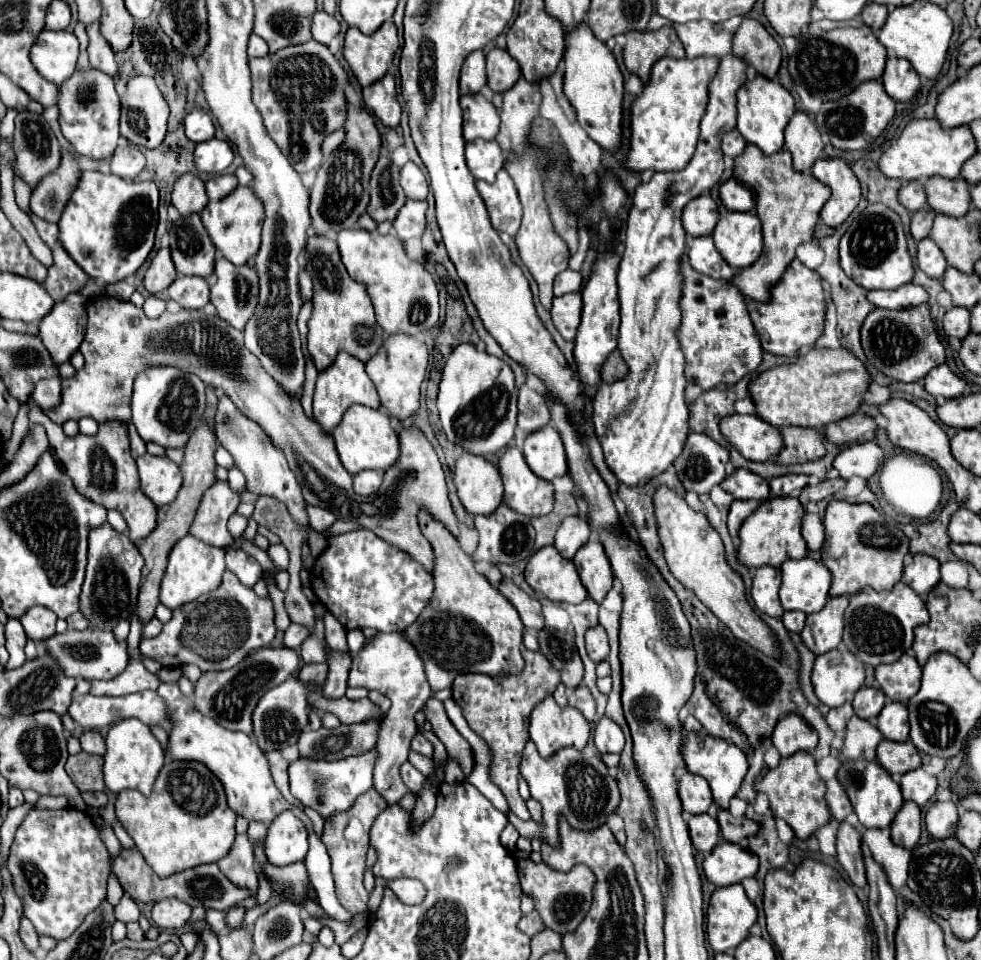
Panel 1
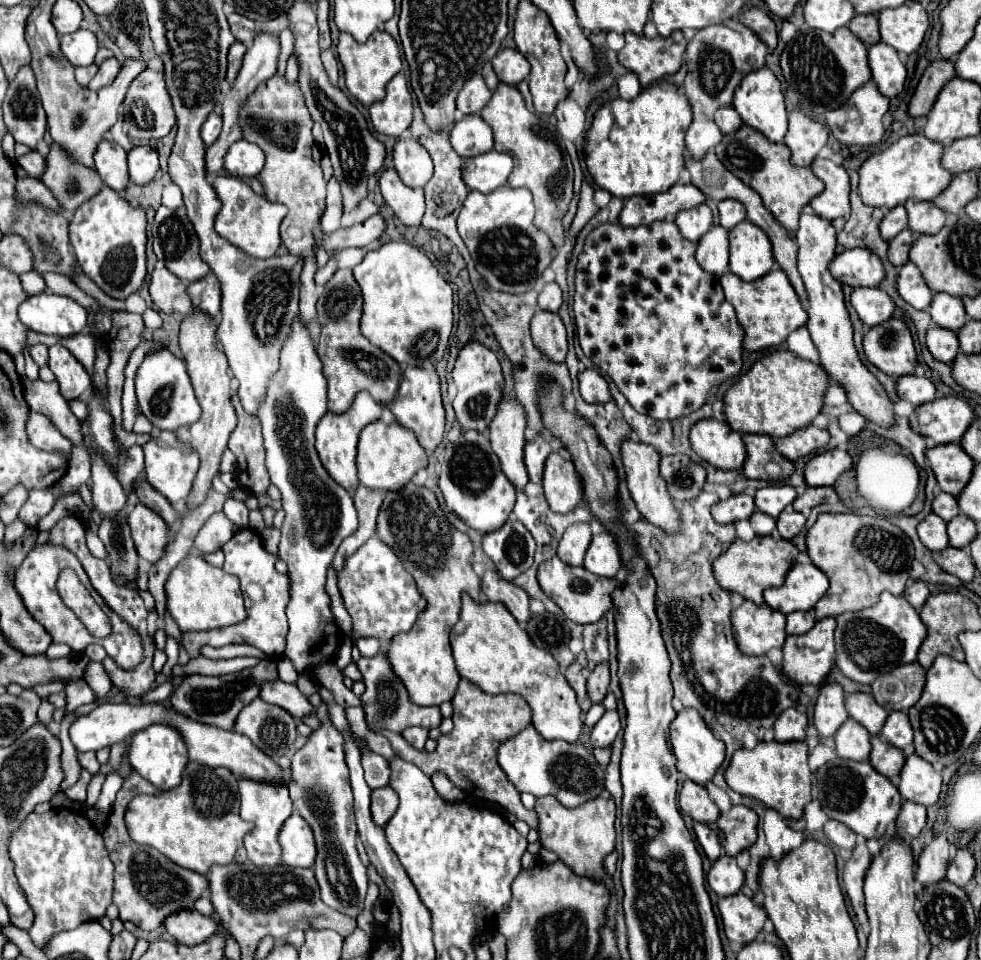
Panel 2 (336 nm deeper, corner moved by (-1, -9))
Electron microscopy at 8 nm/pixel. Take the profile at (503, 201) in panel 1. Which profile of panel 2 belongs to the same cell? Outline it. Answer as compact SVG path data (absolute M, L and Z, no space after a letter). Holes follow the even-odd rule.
M505 184L491 194L481 194L475 190L469 192L457 226L471 252L471 258L475 260L477 272L491 288L509 294L527 292L535 286L535 280L541 276L541 272L551 264L551 242L547 234L533 226L533 216L533 196L527 188L513 190Z

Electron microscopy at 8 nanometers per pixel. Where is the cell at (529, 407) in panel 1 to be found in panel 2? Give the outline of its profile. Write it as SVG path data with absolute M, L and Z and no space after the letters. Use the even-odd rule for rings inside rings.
M535 434L535 438L525 444L525 466L529 472L529 480L541 482L543 462L549 454L551 454L551 444L543 434Z

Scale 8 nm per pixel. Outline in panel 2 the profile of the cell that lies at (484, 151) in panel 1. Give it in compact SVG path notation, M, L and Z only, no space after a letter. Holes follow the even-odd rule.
M495 150L467 158L463 164L463 182L471 190L489 194L499 186L507 184L513 170L513 160L509 154L499 154Z

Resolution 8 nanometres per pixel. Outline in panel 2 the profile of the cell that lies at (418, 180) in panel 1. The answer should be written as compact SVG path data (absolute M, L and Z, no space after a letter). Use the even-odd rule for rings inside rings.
M413 138L407 142L399 140L395 144L393 164L399 178L409 188L423 188L433 176L433 162L427 150Z

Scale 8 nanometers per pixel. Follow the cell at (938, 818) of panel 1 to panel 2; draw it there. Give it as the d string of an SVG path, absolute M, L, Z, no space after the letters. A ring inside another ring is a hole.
M939 834L919 854L915 878L919 880L921 886L935 884L935 882L945 878L947 864L949 864L949 842L943 834Z

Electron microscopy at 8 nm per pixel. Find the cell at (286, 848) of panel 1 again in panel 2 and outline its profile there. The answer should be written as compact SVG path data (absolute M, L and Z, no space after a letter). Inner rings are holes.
M293 812L285 820L279 832L279 844L281 844L281 862L285 866L295 866L295 868L313 866L315 860L313 832L297 812Z

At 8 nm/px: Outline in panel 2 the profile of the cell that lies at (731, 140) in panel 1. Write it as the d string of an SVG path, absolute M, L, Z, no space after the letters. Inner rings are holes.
M727 106L727 108L719 108L715 112L715 124L719 126L719 130L723 134L731 134L731 132L737 132L741 128L741 116L735 112L733 106Z

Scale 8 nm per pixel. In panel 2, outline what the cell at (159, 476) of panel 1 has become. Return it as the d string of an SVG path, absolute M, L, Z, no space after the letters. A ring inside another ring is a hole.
M157 432L151 442L143 446L145 450L145 474L147 482L161 492L173 506L187 498L191 482L199 470L199 456L187 444L181 444L173 432Z

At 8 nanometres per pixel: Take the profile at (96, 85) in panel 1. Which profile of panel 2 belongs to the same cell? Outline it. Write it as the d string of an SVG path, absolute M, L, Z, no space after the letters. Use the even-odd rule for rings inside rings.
M103 138L97 146L97 152L95 152L95 170L97 174L101 176L101 180L113 188L115 192L123 192L127 188L127 152Z

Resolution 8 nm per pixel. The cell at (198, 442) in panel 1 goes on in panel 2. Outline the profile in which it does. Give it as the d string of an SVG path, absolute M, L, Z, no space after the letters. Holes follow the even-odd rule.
M191 312L183 324L181 324L181 332L179 332L179 346L183 350L185 362L187 362L187 370L195 388L195 396L199 400L201 406L201 418L195 424L183 426L179 428L175 434L179 436L179 440L183 440L185 444L191 444L191 448L195 448L195 452L201 458L201 468L193 480L193 488L185 500L185 512L189 512L191 508L195 508L195 504L201 504L211 488L213 478L219 474L219 464L221 464L221 456L227 450L227 442L231 438L231 432L235 430L237 424L237 416L235 416L235 408L231 404L231 394L229 394L229 366L227 366L227 358L221 350L217 350L215 346L217 338L215 338L215 326L211 324L211 318L203 312Z

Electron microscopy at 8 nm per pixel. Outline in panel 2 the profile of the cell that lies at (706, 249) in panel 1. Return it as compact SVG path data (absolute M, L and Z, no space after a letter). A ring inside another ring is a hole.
M715 226L699 240L697 262L705 272L713 274L715 278L721 278L729 270L727 260L729 260L727 230L721 226Z

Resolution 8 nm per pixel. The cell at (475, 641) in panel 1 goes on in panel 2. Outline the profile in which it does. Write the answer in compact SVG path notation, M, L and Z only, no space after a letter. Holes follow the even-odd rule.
M463 594L461 602L461 618L451 630L453 658L461 678L471 680L487 694L521 694L533 710L533 728L543 740L565 740L577 744L583 732L581 708L553 656L535 648L527 632L515 624L515 618L507 608L503 608L503 604L475 602L467 594Z

